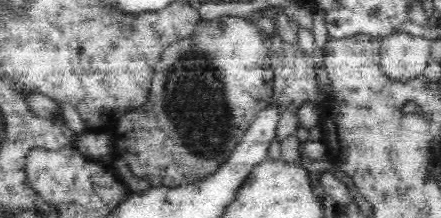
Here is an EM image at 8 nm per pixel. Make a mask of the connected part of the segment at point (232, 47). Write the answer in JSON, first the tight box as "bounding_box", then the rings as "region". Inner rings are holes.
{"bounding_box":[114,16,274,188],"region":[[[220,16],[213,20],[200,22],[192,35],[170,43],[170,46],[161,54],[154,67],[150,100],[147,100],[134,111],[127,112],[117,120],[117,128],[114,130],[117,157],[121,158],[124,164],[130,168],[130,175],[134,174],[136,178],[148,180],[152,187],[168,186],[170,188],[178,188],[178,186],[184,184],[194,184],[214,174],[230,158],[230,153],[238,146],[242,134],[252,124],[252,120],[256,118],[256,115],[268,105],[271,105],[274,71],[269,66],[270,59],[268,59],[268,51],[266,51],[265,36],[261,33],[259,27],[254,24],[253,19],[245,19],[241,16]]]}

